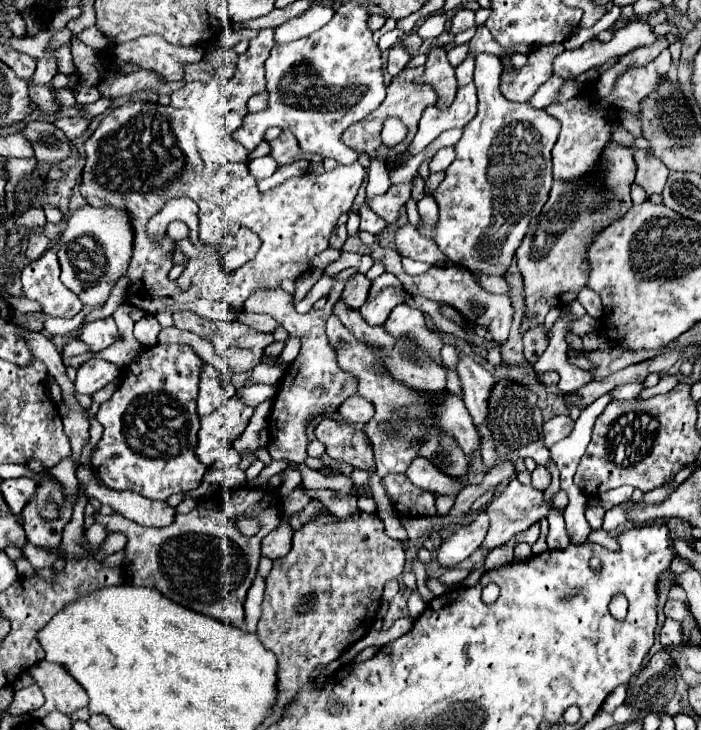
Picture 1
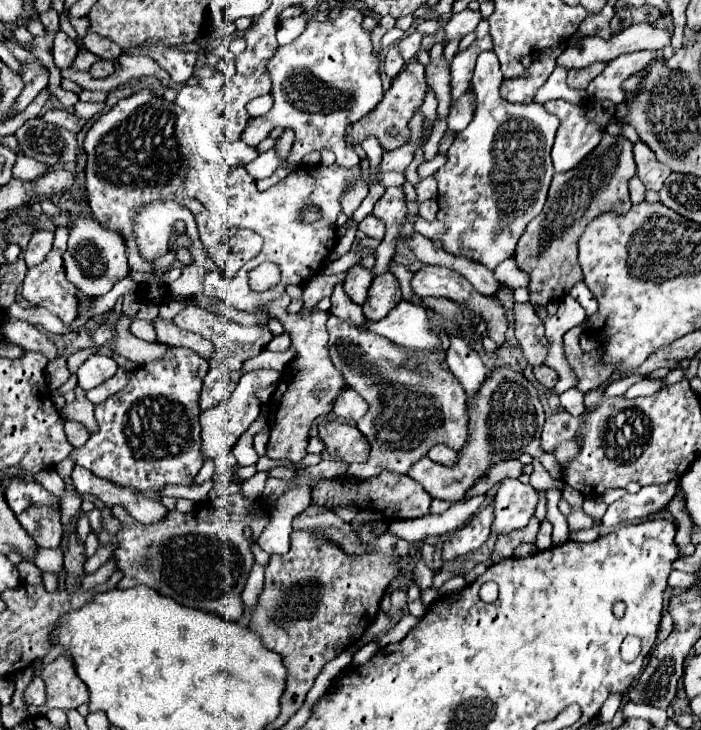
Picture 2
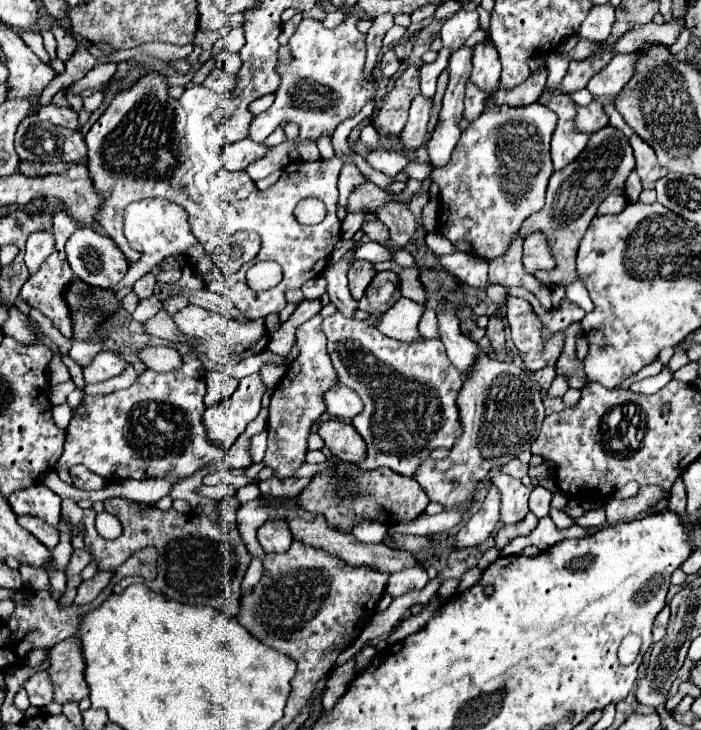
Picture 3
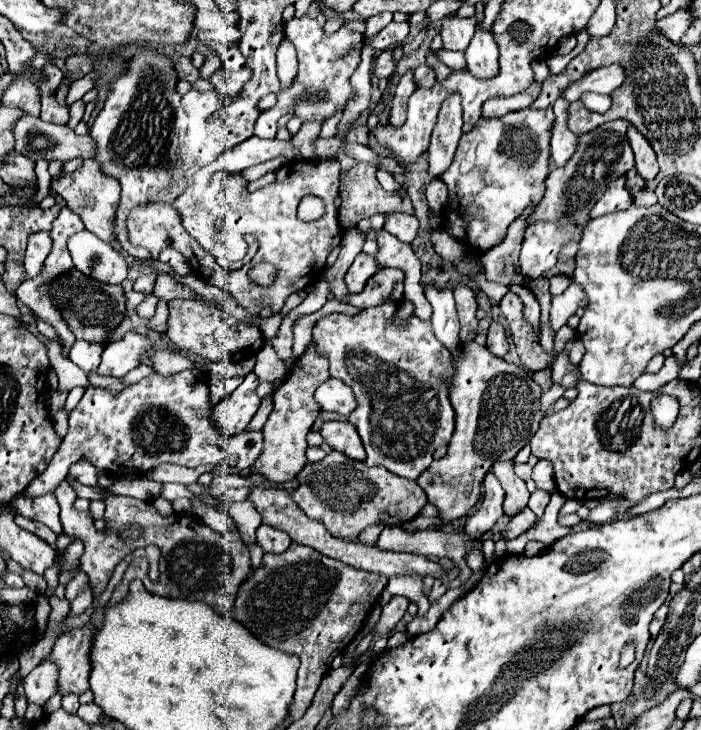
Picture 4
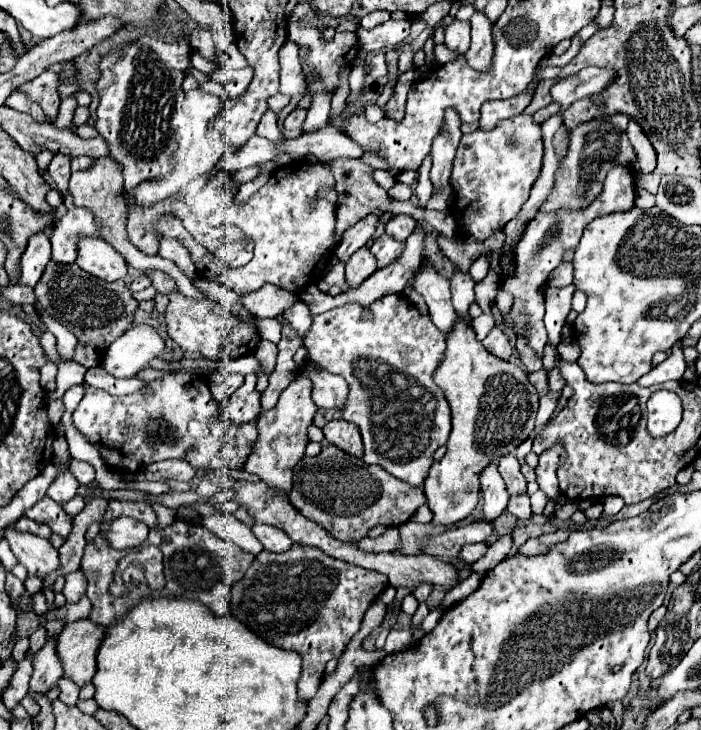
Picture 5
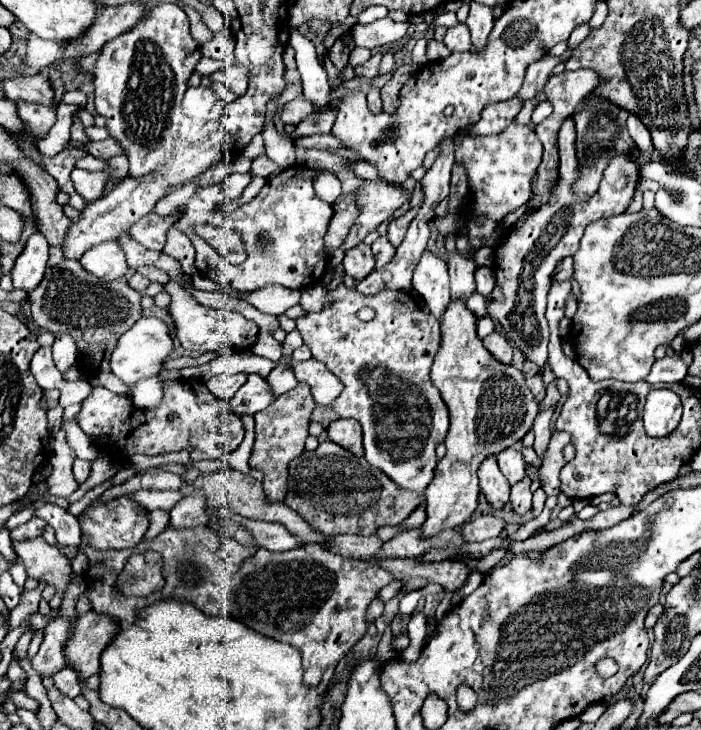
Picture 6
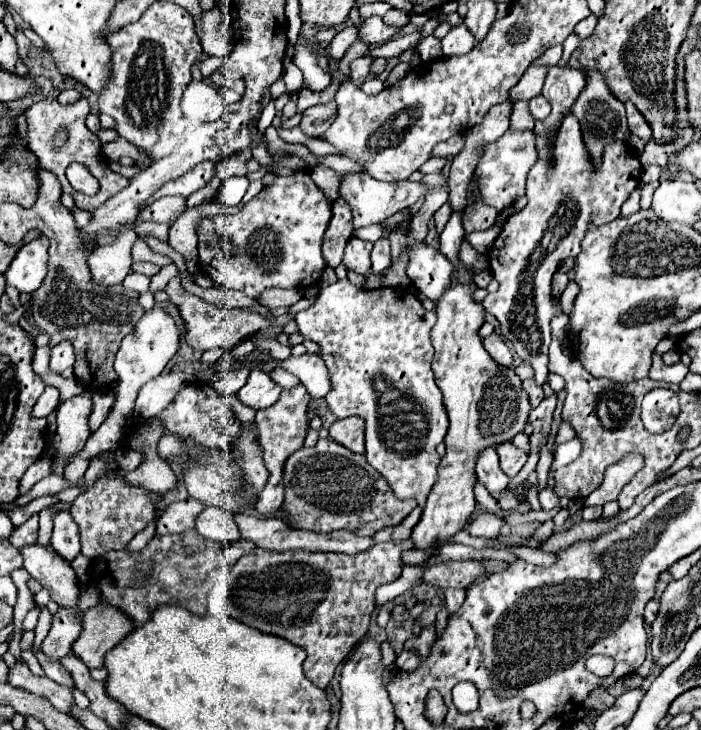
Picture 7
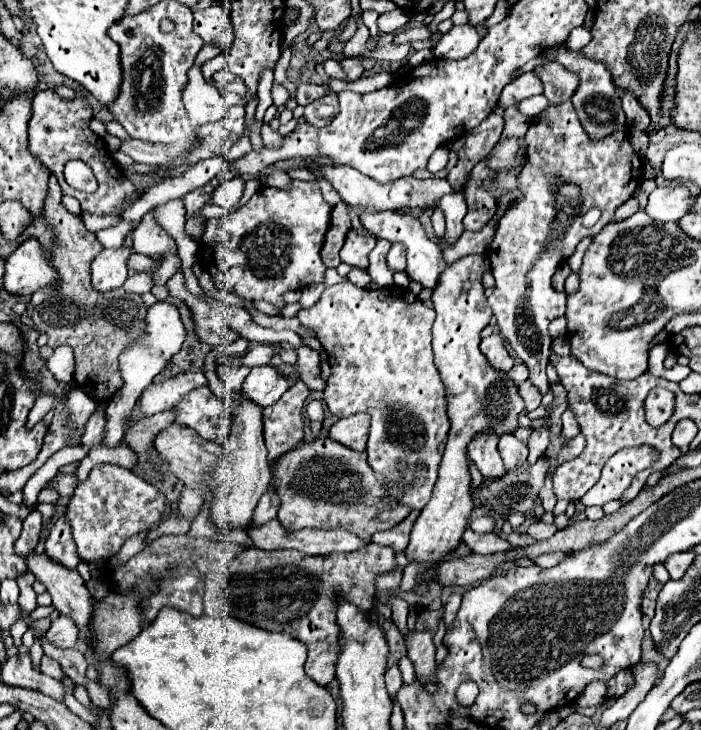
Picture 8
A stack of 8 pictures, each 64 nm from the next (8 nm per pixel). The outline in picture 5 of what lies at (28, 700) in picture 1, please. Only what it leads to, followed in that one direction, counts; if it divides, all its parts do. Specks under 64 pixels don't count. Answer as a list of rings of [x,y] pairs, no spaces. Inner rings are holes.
[[[52,636],[32,658],[32,678],[30,678],[30,690],[32,692],[46,692],[50,686],[56,686],[56,680],[64,674],[62,662],[56,654],[56,642],[58,636]]]

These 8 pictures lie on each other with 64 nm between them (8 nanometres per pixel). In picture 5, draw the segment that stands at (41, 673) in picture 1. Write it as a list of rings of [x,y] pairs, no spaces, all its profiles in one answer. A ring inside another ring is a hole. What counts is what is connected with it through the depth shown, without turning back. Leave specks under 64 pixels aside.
[[[90,618],[68,622],[58,638],[56,652],[64,664],[64,674],[84,686],[96,674],[96,654],[106,636],[102,624],[92,624]]]

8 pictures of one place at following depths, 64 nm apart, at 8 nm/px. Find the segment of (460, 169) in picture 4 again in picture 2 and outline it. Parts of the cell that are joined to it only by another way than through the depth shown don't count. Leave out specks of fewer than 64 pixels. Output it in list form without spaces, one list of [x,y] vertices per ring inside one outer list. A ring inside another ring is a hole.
[[[480,52],[472,76],[478,108],[466,130],[458,132],[446,164],[434,174],[438,182],[438,216],[434,222],[416,218],[414,228],[440,240],[450,254],[462,254],[494,270],[514,254],[520,232],[544,208],[554,174],[550,148],[558,118],[542,104],[510,104],[500,96],[502,72],[494,52]]]

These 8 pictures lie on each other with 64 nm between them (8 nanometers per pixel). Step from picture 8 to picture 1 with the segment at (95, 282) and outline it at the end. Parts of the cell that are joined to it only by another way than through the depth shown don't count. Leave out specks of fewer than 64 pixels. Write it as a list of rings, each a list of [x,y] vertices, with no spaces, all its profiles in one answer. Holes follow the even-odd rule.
[[[92,206],[74,210],[68,220],[68,228],[62,234],[60,278],[72,292],[78,294],[82,304],[98,306],[108,300],[116,280],[128,270],[128,262],[132,258],[132,238],[132,228],[128,224],[128,216],[124,216],[124,210],[100,210]]]

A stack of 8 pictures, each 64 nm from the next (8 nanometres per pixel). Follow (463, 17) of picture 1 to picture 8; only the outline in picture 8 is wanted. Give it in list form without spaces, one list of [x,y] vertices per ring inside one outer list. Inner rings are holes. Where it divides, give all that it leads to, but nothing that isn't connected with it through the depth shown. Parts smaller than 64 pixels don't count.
[[[452,26],[448,34],[442,36],[442,40],[434,48],[436,58],[446,58],[446,60],[462,60],[468,54],[476,50],[480,42],[480,34],[474,26]]]

